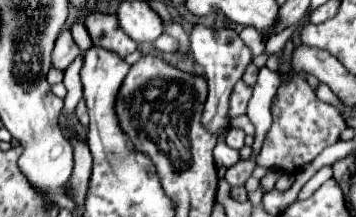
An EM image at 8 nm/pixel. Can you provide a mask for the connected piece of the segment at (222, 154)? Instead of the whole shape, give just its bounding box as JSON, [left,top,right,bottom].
[214,139,240,167]

